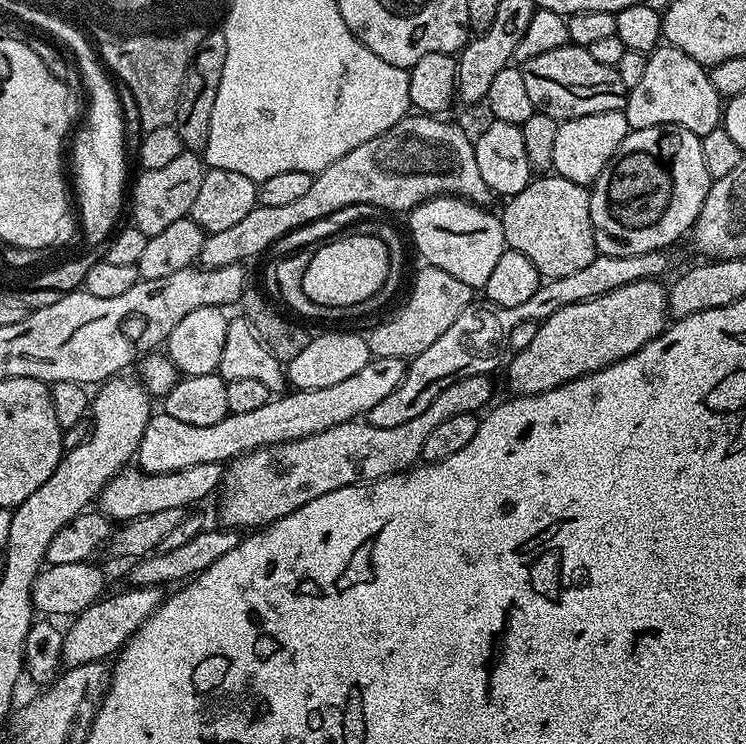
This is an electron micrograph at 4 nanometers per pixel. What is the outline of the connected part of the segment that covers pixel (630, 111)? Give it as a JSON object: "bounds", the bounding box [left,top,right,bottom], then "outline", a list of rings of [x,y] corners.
{"bounds":[622,46,722,137],"outline":[[[661,46],[647,53],[646,70],[638,86],[628,89],[628,105],[622,115],[629,129],[653,128],[673,124],[702,137],[721,127],[722,97],[710,82],[708,68],[694,62],[690,54],[671,46]]]}

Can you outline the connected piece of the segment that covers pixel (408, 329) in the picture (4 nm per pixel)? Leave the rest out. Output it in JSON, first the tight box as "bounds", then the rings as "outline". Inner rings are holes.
{"bounds":[366,266,474,361],"outline":[[[427,266],[421,269],[412,280],[408,301],[397,310],[396,316],[374,325],[366,332],[368,351],[372,356],[407,361],[422,354],[422,350],[438,342],[438,338],[442,338],[442,334],[446,334],[446,330],[454,326],[458,314],[462,314],[462,310],[466,310],[466,306],[473,303],[474,290],[464,282],[458,282],[458,278],[454,278],[452,274],[446,274],[446,270]]]}

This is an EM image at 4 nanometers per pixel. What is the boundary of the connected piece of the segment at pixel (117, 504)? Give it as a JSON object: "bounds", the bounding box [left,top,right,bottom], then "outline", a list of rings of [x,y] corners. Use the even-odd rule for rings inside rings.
{"bounds":[102,464,222,522],"outline":[[[203,464],[190,466],[186,470],[174,470],[166,474],[153,476],[136,466],[123,468],[118,475],[104,488],[102,493],[102,511],[105,516],[116,522],[136,520],[146,514],[158,514],[158,510],[175,508],[191,509],[191,504],[204,500],[212,491],[222,484],[220,464]]]}

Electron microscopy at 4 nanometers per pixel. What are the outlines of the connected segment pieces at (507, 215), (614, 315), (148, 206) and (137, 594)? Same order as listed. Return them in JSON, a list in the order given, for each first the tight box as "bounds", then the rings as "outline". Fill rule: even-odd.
[{"bounds":[500,174,598,280],"outline":[[[540,174],[529,180],[522,191],[507,197],[508,204],[500,216],[500,225],[504,228],[504,242],[511,251],[526,254],[530,262],[539,270],[541,277],[553,280],[566,278],[566,274],[575,274],[587,264],[594,262],[598,255],[596,247],[596,227],[590,218],[590,192],[583,184],[575,184],[555,174]]]},{"bounds":[508,279,669,396],"outline":[[[659,279],[639,280],[630,282],[618,290],[610,290],[598,298],[590,298],[586,302],[578,302],[570,306],[562,306],[550,318],[539,321],[538,334],[530,341],[526,350],[515,353],[508,364],[509,393],[518,396],[533,396],[542,394],[562,386],[566,382],[578,379],[588,372],[597,372],[646,346],[653,338],[660,335],[669,323],[668,288],[660,285]]]},{"bounds":[130,150,206,237],"outline":[[[185,150],[173,158],[167,166],[159,170],[143,170],[140,177],[130,184],[130,208],[132,204],[131,223],[146,237],[159,234],[178,222],[178,218],[189,215],[194,206],[194,198],[198,198],[198,186],[202,186],[202,178],[206,165],[195,151]]]},{"bounds":[63,586,162,668],"outline":[[[128,586],[125,592],[120,592],[117,596],[105,595],[97,604],[91,604],[86,610],[82,610],[69,623],[72,625],[63,629],[63,663],[68,668],[77,668],[90,662],[107,661],[109,659],[107,656],[115,657],[128,643],[130,637],[160,608],[162,603],[160,594],[162,594],[160,588]]]}]

